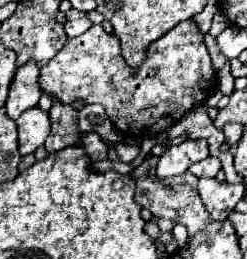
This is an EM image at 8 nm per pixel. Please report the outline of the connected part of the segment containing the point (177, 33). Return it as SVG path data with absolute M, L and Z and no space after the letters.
M183 21L159 41L155 41L147 53L147 61L139 69L131 69L121 57L121 43L115 35L103 31L101 25L93 25L83 35L69 39L63 49L41 69L39 85L45 93L57 97L63 105L73 105L77 99L85 99L85 103L99 103L105 107L107 117L113 121L115 129L123 137L145 139L169 129L183 115L187 115L197 103L205 101L217 87L215 71L211 69L211 57L203 43L203 35L199 33L193 21Z

